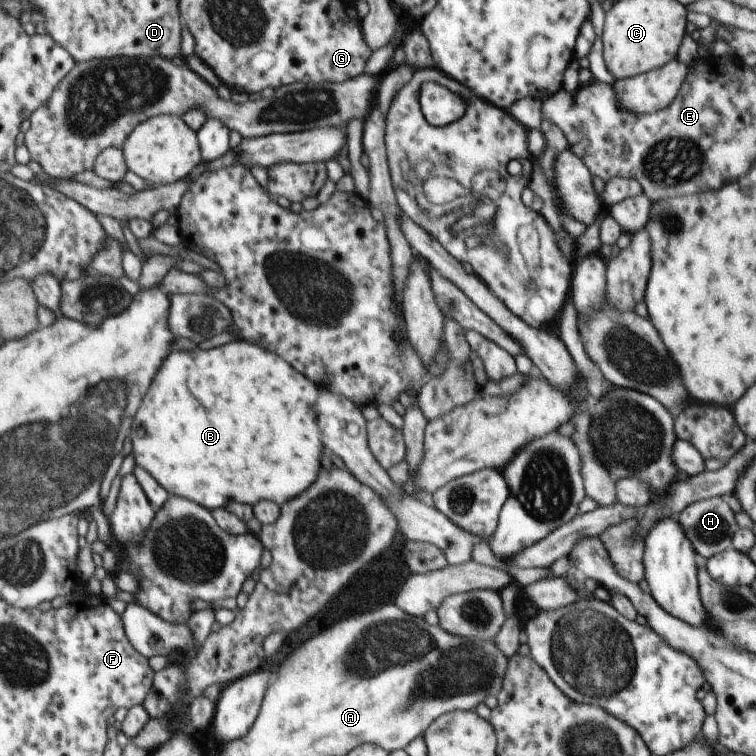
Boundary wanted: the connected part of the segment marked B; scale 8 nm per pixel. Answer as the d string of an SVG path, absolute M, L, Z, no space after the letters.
M230 342L212 350L182 350L170 353L170 358L162 366L162 372L158 372L158 380L154 380L154 388L150 390L150 396L146 396L146 404L142 406L142 412L138 412L138 420L134 422L134 456L136 456L136 466L146 468L162 486L168 488L171 495L186 496L188 500L198 502L204 506L208 512L215 508L222 508L230 498L236 502L246 502L254 504L258 500L272 500L282 506L289 500L296 499L300 492L304 492L308 486L313 486L317 482L316 474L320 470L320 456L322 450L327 452L325 446L320 442L320 428L316 424L316 410L318 410L318 396L321 390L316 390L316 382L310 382L302 374L298 374L288 362L284 362L280 356L274 352L268 352L260 346L246 342Z

